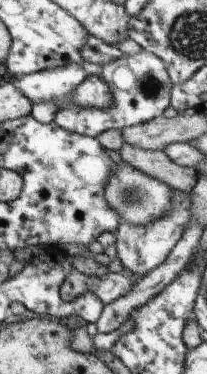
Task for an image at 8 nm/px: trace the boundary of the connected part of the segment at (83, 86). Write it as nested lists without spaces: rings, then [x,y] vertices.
[[[86,76],[86,80],[82,80],[68,94],[68,100],[80,108],[104,110],[104,108],[110,108],[112,104],[112,92],[110,92],[110,86],[102,78]]]

